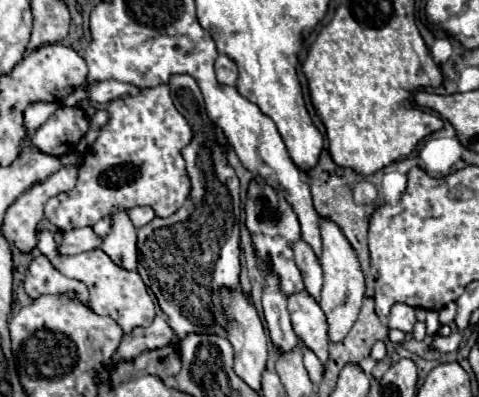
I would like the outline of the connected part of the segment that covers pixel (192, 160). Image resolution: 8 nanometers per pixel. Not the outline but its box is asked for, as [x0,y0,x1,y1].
[137,74,241,340]

